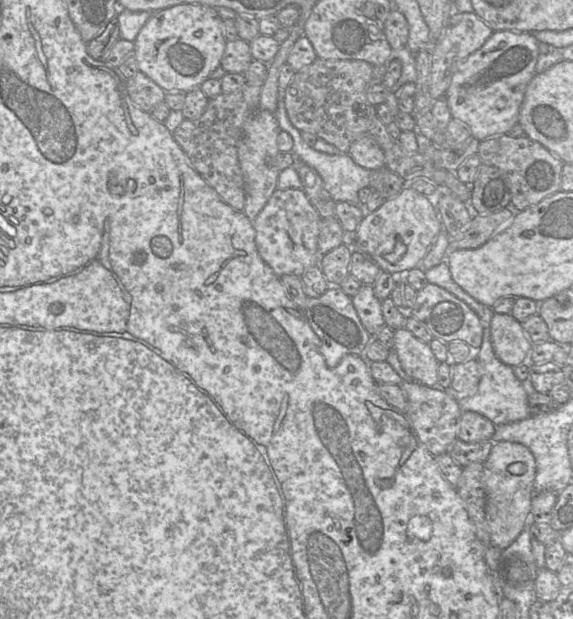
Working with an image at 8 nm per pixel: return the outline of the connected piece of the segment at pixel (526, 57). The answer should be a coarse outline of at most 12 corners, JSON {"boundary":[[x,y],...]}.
{"boundary":[[495,31],[453,74],[453,118],[479,141],[519,123],[532,33]]}

